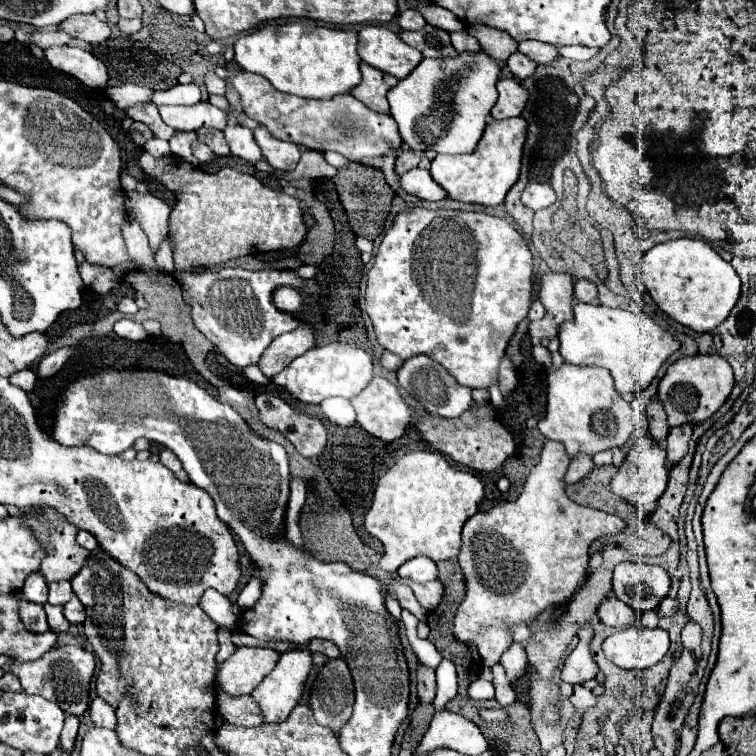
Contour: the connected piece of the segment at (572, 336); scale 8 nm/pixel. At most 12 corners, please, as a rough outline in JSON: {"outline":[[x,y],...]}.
{"outline":[[574,305],[558,333],[572,365],[642,393],[680,341],[650,317]]}

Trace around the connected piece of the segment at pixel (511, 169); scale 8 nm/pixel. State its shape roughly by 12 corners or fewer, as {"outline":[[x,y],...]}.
{"outline":[[490,121],[468,155],[436,155],[450,199],[496,207],[516,183],[526,121]]}

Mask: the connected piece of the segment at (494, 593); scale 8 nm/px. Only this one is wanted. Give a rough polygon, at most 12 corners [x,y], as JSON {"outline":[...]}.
{"outline":[[546,441],[520,497],[464,523],[454,635],[486,667],[584,585],[620,517]]}

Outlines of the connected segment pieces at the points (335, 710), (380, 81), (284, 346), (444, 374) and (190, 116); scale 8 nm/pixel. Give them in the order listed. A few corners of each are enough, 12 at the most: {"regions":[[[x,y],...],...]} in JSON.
{"regions":[[[330,659],[310,709],[336,735],[352,715],[354,683],[344,659]],[[362,63],[350,93],[372,111],[388,113],[386,93],[398,79]],[[306,323],[276,337],[258,367],[274,377],[298,355],[314,347]],[[428,355],[406,359],[398,385],[440,417],[460,417],[472,389]],[[210,103],[162,105],[172,129],[224,129],[228,117]]]}

